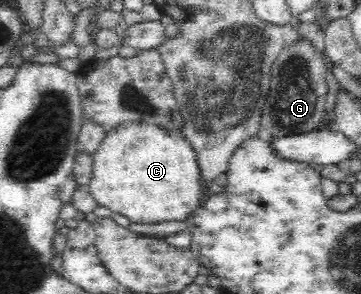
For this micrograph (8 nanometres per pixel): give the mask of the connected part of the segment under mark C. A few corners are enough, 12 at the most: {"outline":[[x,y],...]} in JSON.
{"outline":[[126,123],[86,186],[138,224],[184,222],[207,190],[182,135]]}

